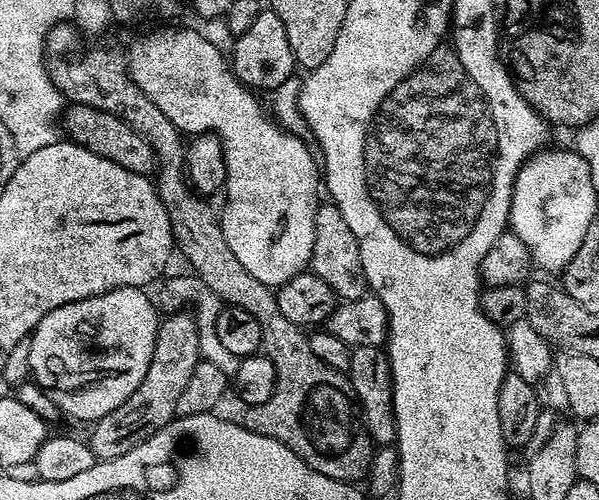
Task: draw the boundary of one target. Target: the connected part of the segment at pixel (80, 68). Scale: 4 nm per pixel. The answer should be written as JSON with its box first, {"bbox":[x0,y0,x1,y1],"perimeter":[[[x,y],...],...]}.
{"bbox":[44,23,374,483],"perimeter":[[[72,23],[55,25],[48,32],[48,38],[44,44],[48,77],[55,83],[61,94],[64,92],[69,97],[67,99],[69,102],[89,105],[98,111],[115,113],[117,117],[130,123],[130,127],[134,127],[134,131],[138,131],[138,135],[142,135],[142,139],[146,139],[146,143],[150,143],[150,147],[156,153],[158,166],[158,172],[154,177],[156,193],[162,199],[168,212],[175,248],[179,252],[181,249],[185,259],[188,260],[189,267],[187,268],[200,277],[202,283],[214,291],[214,294],[224,305],[237,305],[242,307],[242,311],[250,311],[250,315],[254,315],[254,319],[258,319],[258,327],[262,327],[262,352],[274,363],[276,386],[274,387],[274,395],[270,395],[270,399],[266,399],[266,403],[250,405],[243,410],[242,424],[244,428],[254,431],[258,435],[266,435],[270,439],[278,439],[278,443],[290,447],[290,451],[294,451],[294,455],[298,455],[298,459],[305,461],[314,471],[318,471],[322,475],[330,475],[330,479],[349,483],[359,482],[368,470],[368,464],[374,452],[374,442],[364,427],[356,394],[352,391],[352,382],[348,380],[347,372],[322,363],[314,355],[314,351],[310,351],[308,333],[301,326],[290,323],[290,319],[286,319],[286,315],[282,315],[282,311],[278,311],[273,286],[254,279],[254,275],[250,275],[250,271],[246,271],[246,267],[242,267],[242,263],[238,263],[234,251],[230,251],[230,243],[226,243],[226,235],[222,235],[217,210],[215,208],[212,210],[204,202],[207,200],[194,192],[184,176],[185,138],[180,130],[174,127],[174,123],[170,123],[170,119],[166,119],[166,115],[162,115],[162,111],[158,111],[158,107],[154,107],[154,103],[150,103],[150,99],[146,99],[144,92],[134,83],[134,79],[128,73],[125,54],[121,50],[119,53],[118,50],[111,49],[108,45],[96,45],[93,49],[88,49],[83,53],[80,50],[80,41],[82,42],[81,34]]]}

